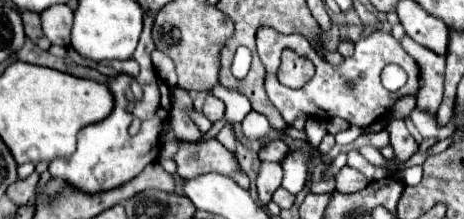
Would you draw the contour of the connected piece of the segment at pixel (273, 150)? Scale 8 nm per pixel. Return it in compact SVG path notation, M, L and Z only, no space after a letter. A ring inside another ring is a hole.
M272 140L258 152L260 160L266 160L266 162L282 162L286 154L288 154L288 146L282 140Z

